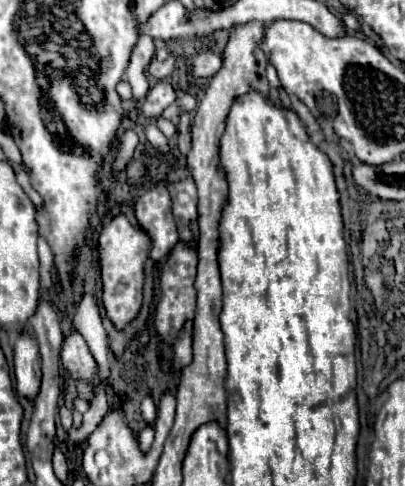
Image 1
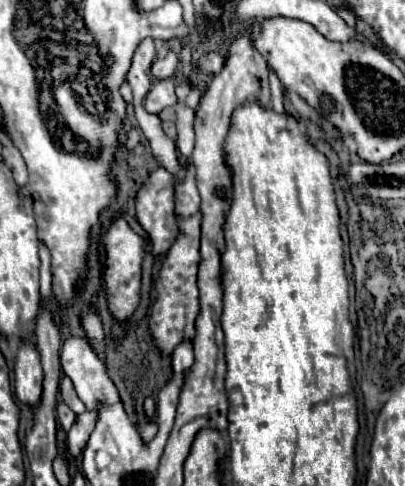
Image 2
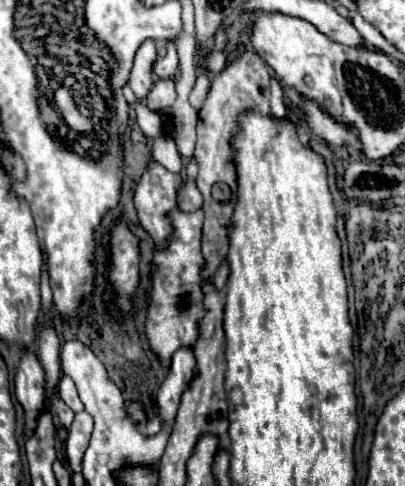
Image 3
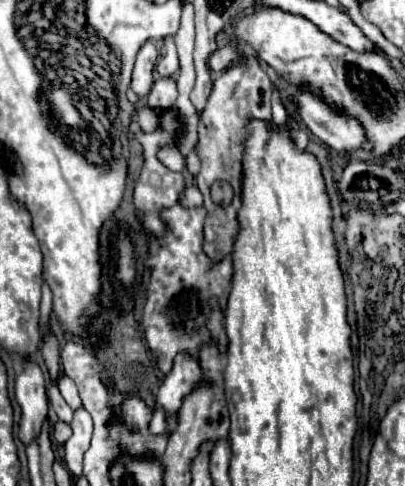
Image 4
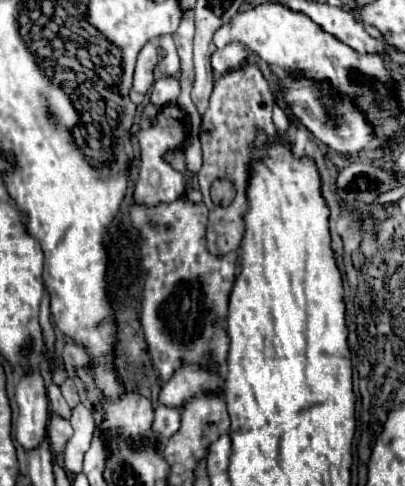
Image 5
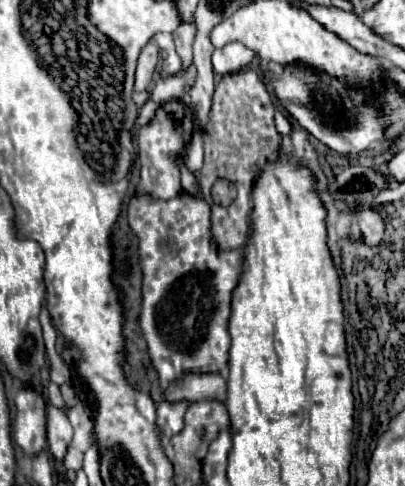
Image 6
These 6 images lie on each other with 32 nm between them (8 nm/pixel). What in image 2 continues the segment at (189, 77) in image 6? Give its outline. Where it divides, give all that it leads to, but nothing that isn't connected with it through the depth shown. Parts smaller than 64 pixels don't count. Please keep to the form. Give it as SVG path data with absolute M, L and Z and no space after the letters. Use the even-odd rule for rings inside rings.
M156 82L146 96L144 108L150 114L160 114L166 106L172 106L172 104L176 104L174 86L162 86L162 82Z

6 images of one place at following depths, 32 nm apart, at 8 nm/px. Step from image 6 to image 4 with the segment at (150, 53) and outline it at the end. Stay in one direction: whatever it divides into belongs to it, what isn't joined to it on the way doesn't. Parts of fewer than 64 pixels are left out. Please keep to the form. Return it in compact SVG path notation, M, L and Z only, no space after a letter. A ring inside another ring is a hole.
M148 40L138 56L136 56L136 64L134 64L134 72L132 72L132 82L130 82L130 88L144 100L152 88L152 82L154 82L154 66L156 66L156 60L158 60L158 50L154 46L152 40Z

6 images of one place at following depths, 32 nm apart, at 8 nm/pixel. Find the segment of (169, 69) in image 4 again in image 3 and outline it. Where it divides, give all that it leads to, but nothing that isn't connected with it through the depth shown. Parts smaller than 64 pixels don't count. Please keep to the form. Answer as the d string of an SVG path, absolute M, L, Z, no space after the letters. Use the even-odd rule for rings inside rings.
M170 46L168 48L168 54L164 58L158 58L152 72L158 76L158 78L172 78L178 70L178 54L176 54L176 48Z

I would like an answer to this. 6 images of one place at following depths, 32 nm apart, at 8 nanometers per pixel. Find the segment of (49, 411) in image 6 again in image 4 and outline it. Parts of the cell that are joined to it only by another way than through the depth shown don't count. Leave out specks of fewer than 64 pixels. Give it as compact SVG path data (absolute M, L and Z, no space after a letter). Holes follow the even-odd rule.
M56 422L54 428L52 428L52 438L54 438L56 444L64 444L64 442L70 438L70 434L72 434L72 430L70 430L70 426L64 424L64 422Z

